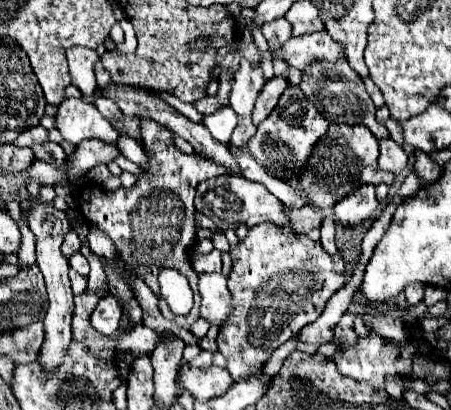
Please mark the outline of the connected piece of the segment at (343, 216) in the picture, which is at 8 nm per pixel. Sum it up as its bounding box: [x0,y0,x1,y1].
[335,184,379,226]

